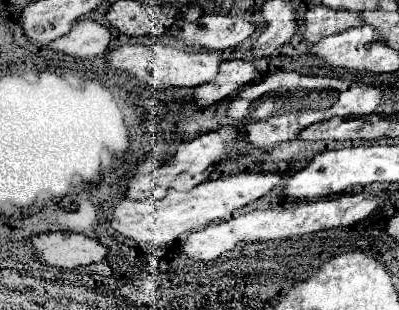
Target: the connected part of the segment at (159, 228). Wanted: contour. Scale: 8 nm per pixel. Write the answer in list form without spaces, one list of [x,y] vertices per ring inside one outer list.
[[[241,172],[203,182],[189,192],[169,190],[169,194],[161,200],[121,200],[113,208],[113,228],[139,244],[173,244],[185,232],[197,232],[207,224],[231,218],[233,210],[259,200],[275,186],[285,184],[285,178],[287,176],[281,172]]]

